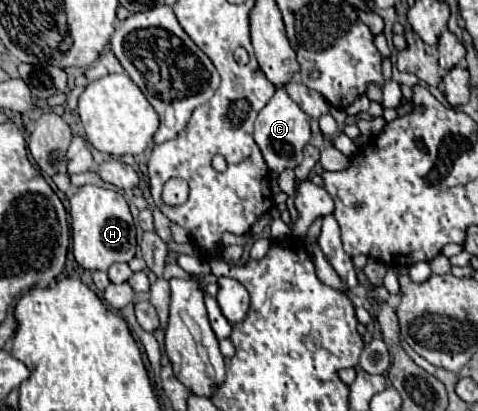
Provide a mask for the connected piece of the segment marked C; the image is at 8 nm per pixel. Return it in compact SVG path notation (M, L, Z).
M276 89L274 97L266 103L266 107L258 113L254 123L254 141L262 149L262 155L272 171L272 175L280 175L284 169L296 169L302 161L302 149L310 141L310 123L308 115L288 97L284 89Z

